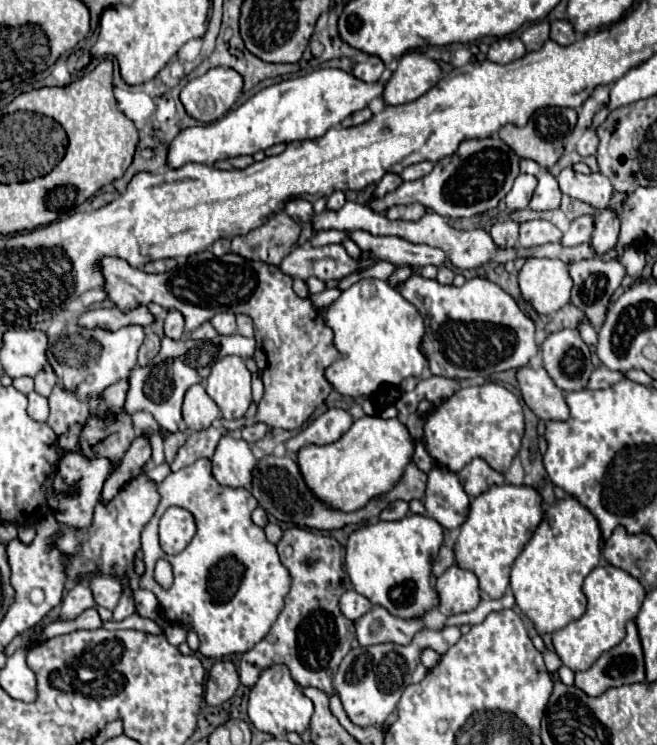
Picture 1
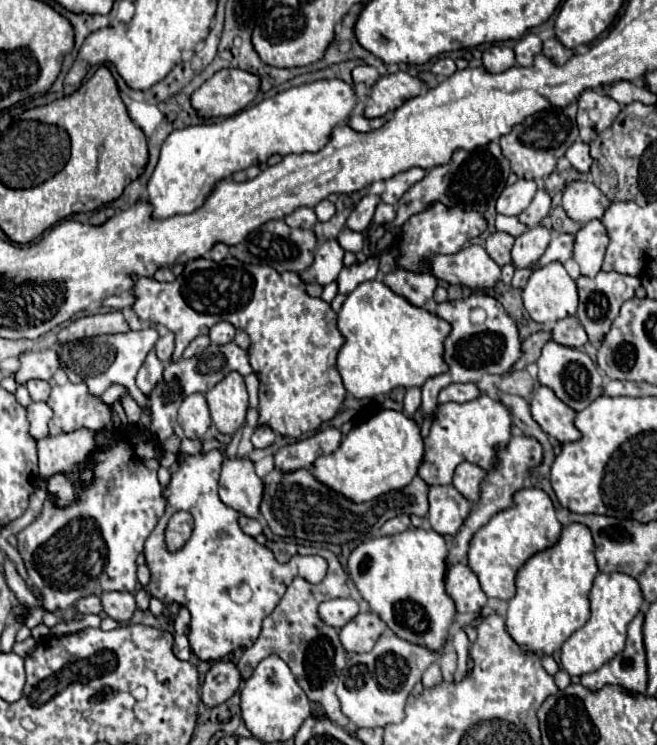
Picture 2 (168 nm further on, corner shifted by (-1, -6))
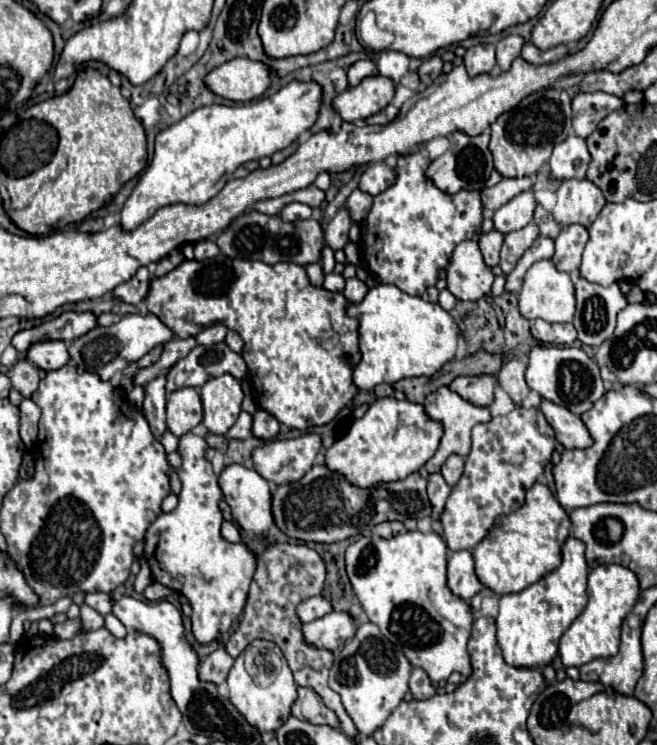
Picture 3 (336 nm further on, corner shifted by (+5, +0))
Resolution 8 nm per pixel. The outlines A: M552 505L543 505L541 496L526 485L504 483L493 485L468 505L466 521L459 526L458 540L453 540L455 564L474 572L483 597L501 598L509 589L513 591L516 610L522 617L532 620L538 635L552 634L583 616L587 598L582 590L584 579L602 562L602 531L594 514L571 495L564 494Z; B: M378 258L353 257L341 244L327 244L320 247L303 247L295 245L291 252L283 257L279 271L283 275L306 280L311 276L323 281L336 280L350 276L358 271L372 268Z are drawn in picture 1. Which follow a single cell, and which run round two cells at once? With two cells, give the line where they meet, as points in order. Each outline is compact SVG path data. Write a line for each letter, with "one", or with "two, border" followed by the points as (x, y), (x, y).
A: two, border (544, 507), (539, 524), (513, 560), (508, 584), (510, 588)
B: one

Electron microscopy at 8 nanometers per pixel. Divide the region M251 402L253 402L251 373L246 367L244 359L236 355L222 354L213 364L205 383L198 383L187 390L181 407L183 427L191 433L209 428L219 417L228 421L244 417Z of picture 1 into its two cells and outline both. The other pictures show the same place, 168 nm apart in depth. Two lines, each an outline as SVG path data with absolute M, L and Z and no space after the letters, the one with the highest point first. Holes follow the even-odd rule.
M222 354L204 385L224 420L244 417L253 402L251 373L240 356Z
M203 383L187 390L181 407L184 428L191 432L205 430L221 417L220 409L212 401Z

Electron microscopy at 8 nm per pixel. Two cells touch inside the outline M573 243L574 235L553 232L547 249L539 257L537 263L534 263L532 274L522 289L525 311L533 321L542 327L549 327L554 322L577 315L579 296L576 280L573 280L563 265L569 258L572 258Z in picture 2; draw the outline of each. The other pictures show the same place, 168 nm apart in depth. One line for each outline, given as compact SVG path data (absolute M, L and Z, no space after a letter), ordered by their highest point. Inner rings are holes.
M552 233L551 241L548 242L547 249L543 255L539 257L537 263L534 263L533 270L543 268L550 262L565 263L572 258L572 245L574 243L574 235L564 233Z
M550 262L543 268L532 271L526 286L522 289L522 300L530 318L542 327L549 327L554 322L577 315L579 296L576 280L567 273L563 263Z

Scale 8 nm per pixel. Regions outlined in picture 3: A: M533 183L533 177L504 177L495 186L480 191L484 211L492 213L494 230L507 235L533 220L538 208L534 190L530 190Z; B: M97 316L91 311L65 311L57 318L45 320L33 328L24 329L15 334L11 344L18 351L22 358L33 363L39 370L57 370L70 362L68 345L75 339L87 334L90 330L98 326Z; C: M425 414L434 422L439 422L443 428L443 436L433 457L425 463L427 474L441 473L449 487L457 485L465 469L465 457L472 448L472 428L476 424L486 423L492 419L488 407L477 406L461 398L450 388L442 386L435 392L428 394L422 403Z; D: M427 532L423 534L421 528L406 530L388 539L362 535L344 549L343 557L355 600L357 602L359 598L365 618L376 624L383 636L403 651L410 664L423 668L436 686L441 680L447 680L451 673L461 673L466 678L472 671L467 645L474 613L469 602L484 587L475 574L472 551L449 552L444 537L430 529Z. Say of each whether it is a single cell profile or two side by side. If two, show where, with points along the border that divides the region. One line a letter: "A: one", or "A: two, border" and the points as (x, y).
A: two, border (529, 189), (515, 195), (492, 213)
B: two, border (67, 343), (58, 339), (36, 341), (26, 350), (23, 356)
C: two, border (463, 459), (460, 455), (453, 453), (442, 464), (440, 472)
D: two, border (449, 552), (445, 564), (446, 585), (468, 603)

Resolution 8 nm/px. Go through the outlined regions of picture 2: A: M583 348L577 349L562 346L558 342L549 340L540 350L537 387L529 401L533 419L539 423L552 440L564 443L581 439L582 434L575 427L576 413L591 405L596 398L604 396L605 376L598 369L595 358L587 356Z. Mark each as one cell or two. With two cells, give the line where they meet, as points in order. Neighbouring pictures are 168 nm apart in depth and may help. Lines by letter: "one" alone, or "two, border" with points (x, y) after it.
A: two, border (537, 385), (544, 385), (549, 388), (575, 413)

